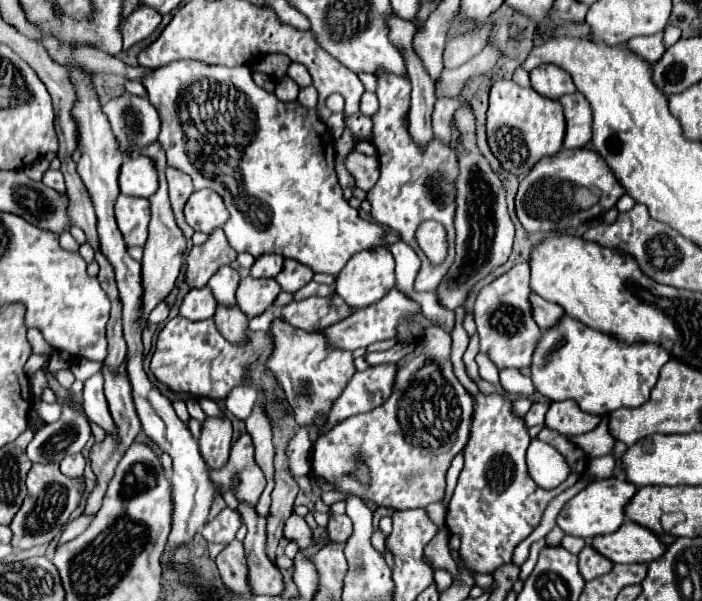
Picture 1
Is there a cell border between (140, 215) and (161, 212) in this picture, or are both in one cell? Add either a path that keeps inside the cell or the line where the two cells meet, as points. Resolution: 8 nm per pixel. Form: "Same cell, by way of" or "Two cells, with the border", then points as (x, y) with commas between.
Two cells, with the border (143, 246), (145, 246), (148, 238), (148, 227), (151, 219), (151, 205), (149, 199)

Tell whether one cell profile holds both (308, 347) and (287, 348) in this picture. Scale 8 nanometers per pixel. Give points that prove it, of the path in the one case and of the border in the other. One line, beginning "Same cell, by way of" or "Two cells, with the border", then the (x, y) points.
Same cell, by way of (298, 349)

